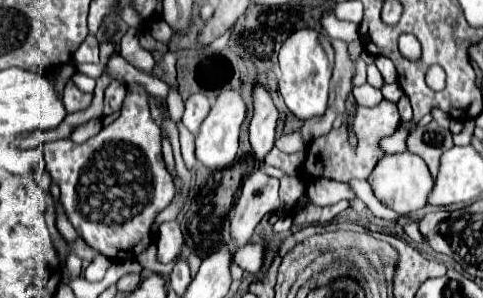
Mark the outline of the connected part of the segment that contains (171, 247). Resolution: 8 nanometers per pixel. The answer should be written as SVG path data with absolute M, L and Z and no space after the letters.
M178 221L162 223L158 229L158 241L156 241L158 261L172 263L180 251L180 245L182 245L182 231L178 227Z

